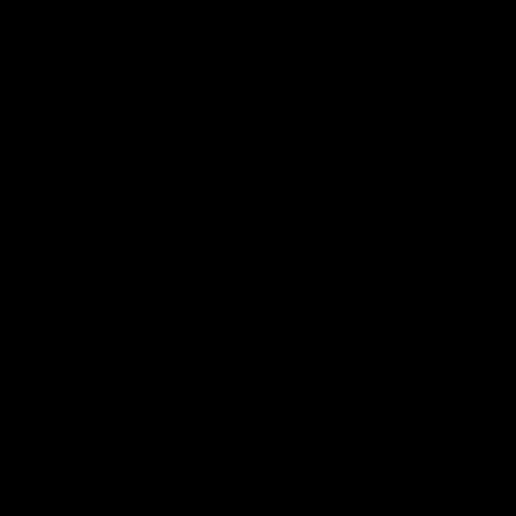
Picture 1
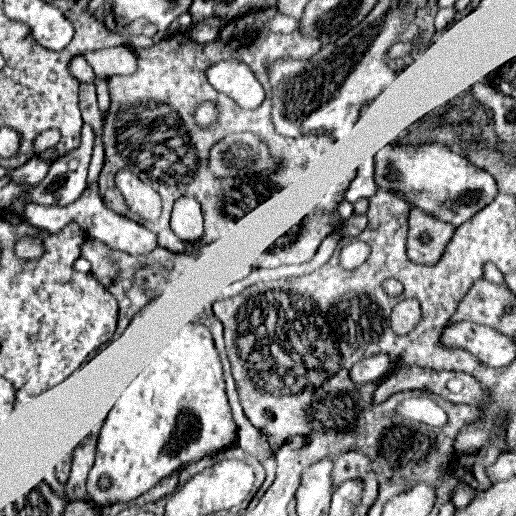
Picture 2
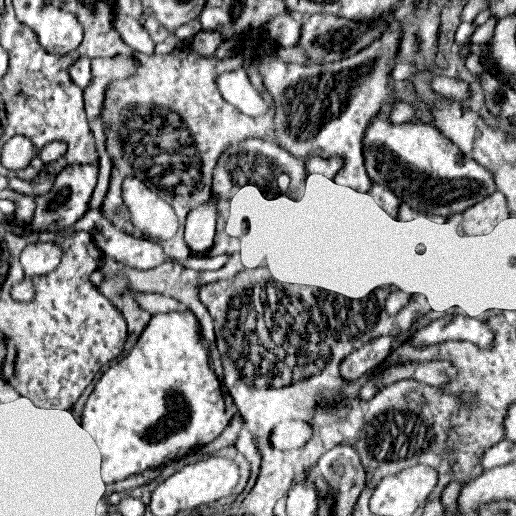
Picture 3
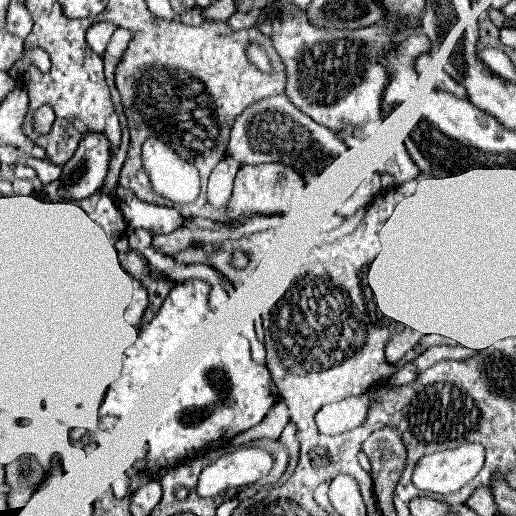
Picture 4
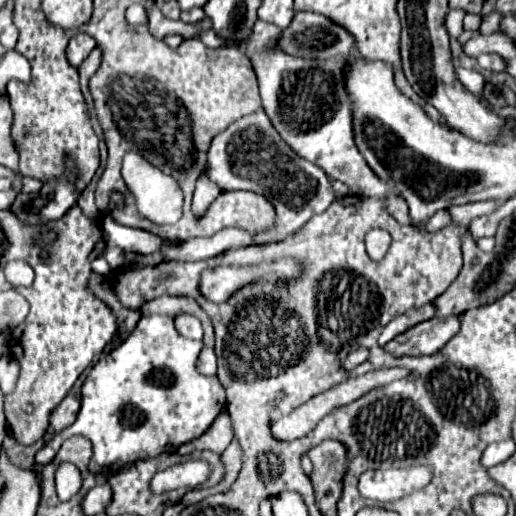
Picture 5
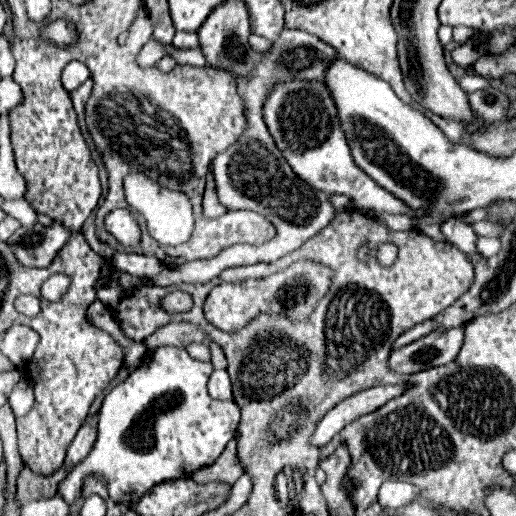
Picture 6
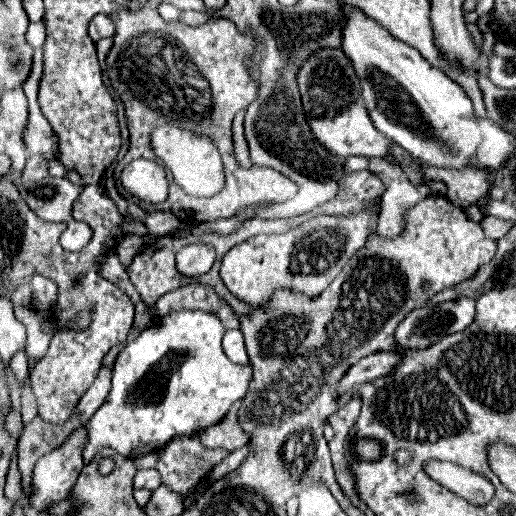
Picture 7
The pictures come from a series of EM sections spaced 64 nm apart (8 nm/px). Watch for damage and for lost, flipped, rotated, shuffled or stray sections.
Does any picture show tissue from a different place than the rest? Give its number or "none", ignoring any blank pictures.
none

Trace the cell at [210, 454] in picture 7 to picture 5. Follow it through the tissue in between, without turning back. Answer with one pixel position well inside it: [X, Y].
[132, 490]

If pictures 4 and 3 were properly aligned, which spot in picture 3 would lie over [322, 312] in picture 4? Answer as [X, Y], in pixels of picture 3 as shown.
[276, 329]

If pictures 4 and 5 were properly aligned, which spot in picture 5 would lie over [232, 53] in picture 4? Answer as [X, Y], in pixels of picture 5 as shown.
[213, 74]

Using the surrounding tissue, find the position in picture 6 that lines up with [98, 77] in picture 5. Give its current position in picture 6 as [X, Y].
[97, 105]

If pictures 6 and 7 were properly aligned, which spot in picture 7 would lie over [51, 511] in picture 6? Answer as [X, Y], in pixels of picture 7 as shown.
[62, 462]

